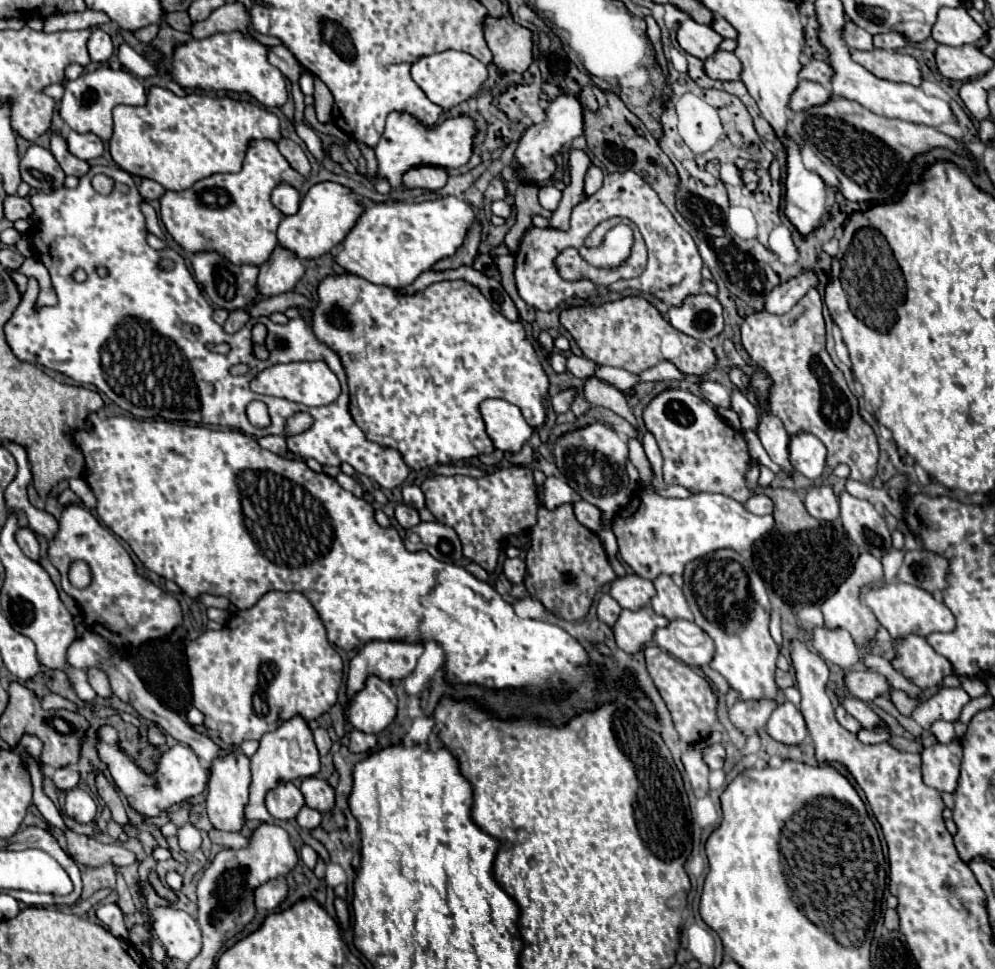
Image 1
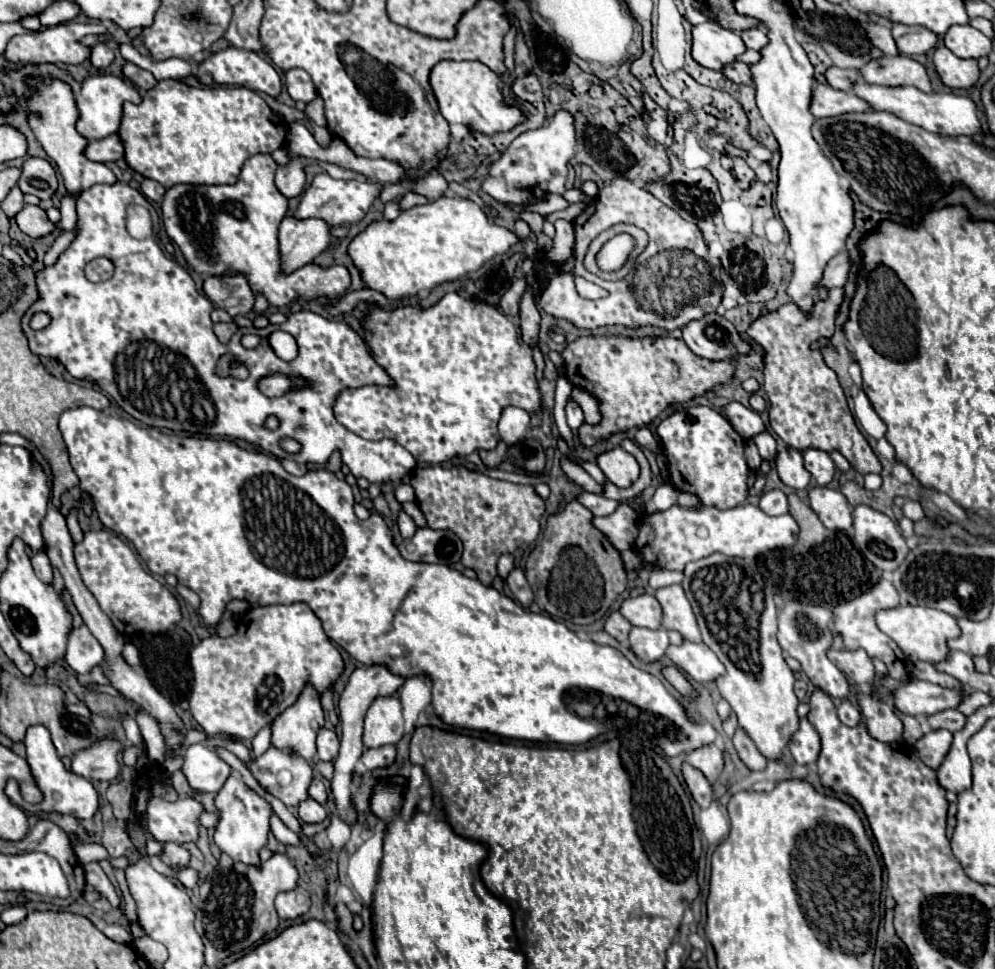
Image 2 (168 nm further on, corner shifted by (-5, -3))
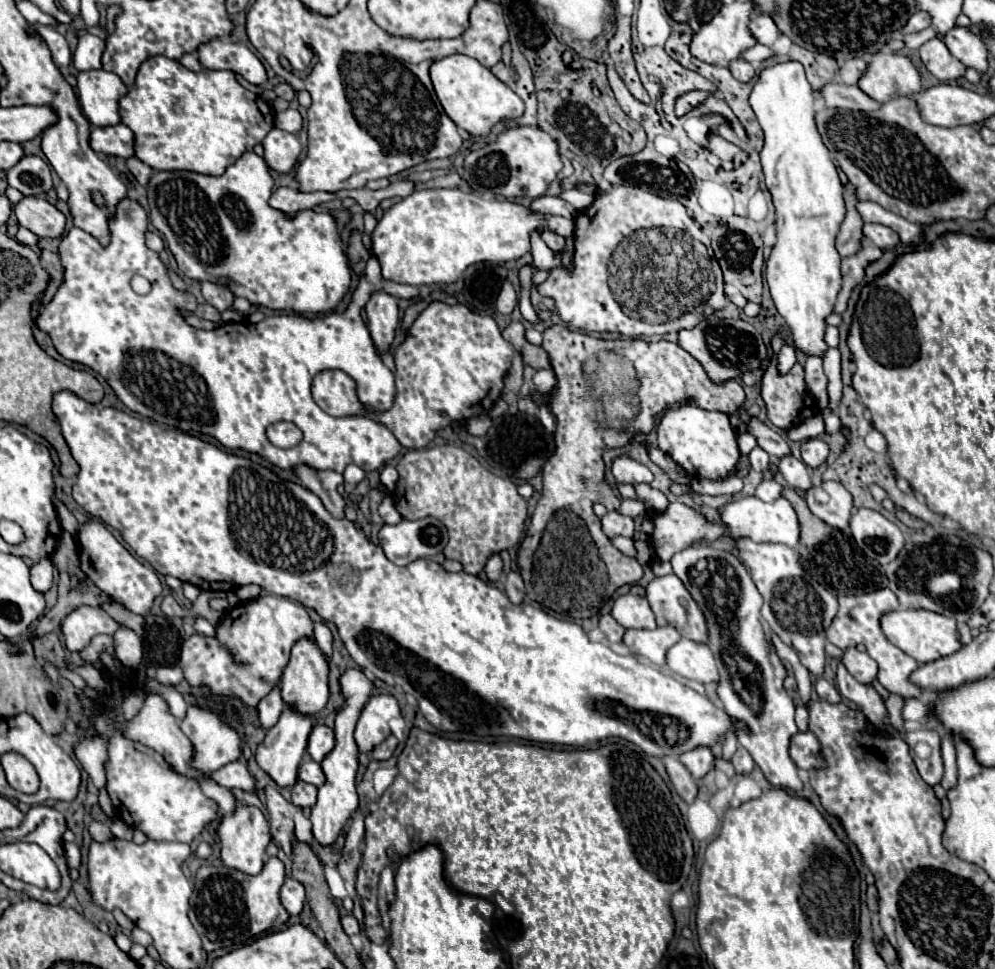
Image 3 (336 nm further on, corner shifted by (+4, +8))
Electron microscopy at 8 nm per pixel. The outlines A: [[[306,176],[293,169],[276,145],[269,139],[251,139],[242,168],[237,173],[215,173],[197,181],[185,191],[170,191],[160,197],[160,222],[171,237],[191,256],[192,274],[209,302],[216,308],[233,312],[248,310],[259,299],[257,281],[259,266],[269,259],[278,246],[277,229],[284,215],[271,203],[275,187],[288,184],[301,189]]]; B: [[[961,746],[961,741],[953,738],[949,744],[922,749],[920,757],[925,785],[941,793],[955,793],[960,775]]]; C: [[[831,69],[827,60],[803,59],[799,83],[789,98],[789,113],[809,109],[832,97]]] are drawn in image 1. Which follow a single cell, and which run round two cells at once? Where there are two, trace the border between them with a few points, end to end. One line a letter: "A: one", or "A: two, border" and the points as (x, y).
A: two, border (190, 255), (200, 250), (216, 250), (235, 264), (251, 263), (258, 266)
B: one
C: two, border (800, 80), (812, 80), (829, 90)

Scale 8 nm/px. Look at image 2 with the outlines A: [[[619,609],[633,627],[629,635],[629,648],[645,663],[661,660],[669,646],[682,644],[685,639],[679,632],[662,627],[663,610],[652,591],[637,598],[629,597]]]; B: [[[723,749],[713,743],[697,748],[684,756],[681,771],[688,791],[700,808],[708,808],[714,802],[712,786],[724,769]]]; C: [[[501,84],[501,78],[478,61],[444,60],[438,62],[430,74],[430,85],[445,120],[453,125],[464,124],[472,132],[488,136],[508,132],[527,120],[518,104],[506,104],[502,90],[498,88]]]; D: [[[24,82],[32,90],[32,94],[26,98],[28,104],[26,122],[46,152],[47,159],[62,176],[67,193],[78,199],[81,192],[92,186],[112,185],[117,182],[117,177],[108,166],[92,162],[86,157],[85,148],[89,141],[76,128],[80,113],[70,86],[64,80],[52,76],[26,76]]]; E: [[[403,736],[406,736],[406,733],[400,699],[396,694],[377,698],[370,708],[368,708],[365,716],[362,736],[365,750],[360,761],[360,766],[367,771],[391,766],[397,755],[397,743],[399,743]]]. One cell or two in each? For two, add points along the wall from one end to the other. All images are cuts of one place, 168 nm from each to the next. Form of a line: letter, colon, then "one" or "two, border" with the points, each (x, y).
A: two, border (633, 627), (647, 627), (650, 629), (661, 627)
B: two, border (684, 762), (686, 761), (695, 767), (709, 784)
C: one
D: one
E: two, border (396, 745), (387, 744), (365, 749)

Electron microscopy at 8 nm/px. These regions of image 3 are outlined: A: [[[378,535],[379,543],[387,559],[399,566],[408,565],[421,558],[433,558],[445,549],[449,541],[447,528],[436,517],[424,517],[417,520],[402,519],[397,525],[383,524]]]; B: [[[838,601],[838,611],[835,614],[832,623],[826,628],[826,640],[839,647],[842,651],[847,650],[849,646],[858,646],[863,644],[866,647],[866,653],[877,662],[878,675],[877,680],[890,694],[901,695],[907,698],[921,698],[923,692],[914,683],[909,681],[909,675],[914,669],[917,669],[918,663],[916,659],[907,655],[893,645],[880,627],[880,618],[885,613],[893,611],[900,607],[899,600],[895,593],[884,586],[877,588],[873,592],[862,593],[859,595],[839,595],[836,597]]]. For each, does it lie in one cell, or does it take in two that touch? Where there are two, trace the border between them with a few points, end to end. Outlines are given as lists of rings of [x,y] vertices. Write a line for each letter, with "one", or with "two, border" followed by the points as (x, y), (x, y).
A: one
B: one

